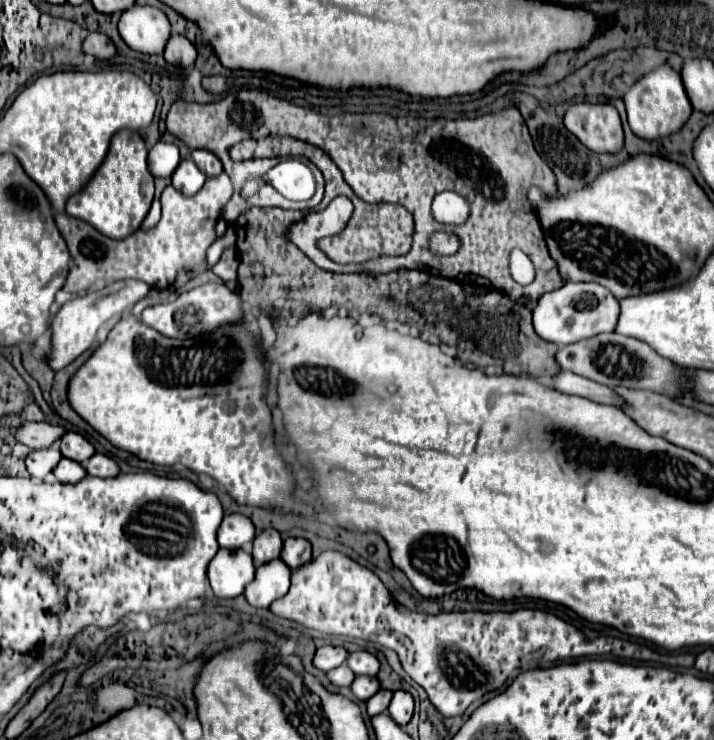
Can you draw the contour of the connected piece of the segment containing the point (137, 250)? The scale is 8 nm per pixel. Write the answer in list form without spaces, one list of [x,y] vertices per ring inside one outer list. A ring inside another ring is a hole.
[[[226,173],[208,177],[204,187],[194,197],[186,197],[172,185],[168,185],[162,191],[162,219],[158,221],[158,225],[148,231],[138,229],[136,233],[120,241],[98,233],[88,223],[74,219],[66,213],[56,215],[56,225],[64,241],[68,243],[72,255],[72,267],[64,291],[78,295],[82,291],[88,291],[88,287],[96,279],[102,279],[106,283],[138,279],[150,285],[152,289],[168,289],[174,283],[178,269],[188,265],[192,267],[194,275],[198,275],[198,267],[204,267],[200,263],[204,263],[202,259],[206,249],[216,241],[214,225],[220,219],[222,209],[232,199],[232,195],[234,195],[232,179],[228,179]]]

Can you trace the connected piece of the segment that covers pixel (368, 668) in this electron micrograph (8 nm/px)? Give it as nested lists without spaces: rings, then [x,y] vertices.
[[[356,651],[356,653],[350,653],[348,659],[346,659],[346,665],[356,673],[356,675],[370,675],[374,677],[378,673],[378,659],[368,653],[368,651]]]

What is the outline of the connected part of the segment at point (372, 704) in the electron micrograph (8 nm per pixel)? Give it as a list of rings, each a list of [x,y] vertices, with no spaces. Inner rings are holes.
[[[380,689],[374,697],[370,697],[370,699],[366,701],[368,715],[374,717],[374,715],[378,715],[378,713],[384,713],[384,711],[388,709],[390,699],[392,699],[392,691],[388,691],[388,689]]]

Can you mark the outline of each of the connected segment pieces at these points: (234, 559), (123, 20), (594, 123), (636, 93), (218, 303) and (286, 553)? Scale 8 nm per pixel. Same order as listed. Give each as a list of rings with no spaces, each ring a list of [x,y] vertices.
[[[220,549],[208,565],[210,587],[218,599],[236,599],[254,579],[254,571],[252,555],[244,549]]]
[[[132,5],[120,15],[118,31],[130,49],[154,55],[164,51],[170,37],[170,23],[158,7]]]
[[[572,101],[564,113],[564,125],[594,153],[616,153],[624,143],[620,115],[610,103]]]
[[[670,65],[654,67],[654,71],[642,75],[642,79],[638,79],[622,99],[626,105],[630,129],[642,139],[672,135],[674,131],[678,131],[678,127],[682,127],[682,123],[686,123],[686,119],[692,113],[692,105],[684,91],[680,73],[676,73]]]
[[[208,283],[182,293],[174,303],[168,303],[168,305],[160,303],[144,309],[140,321],[166,337],[186,339],[186,337],[198,337],[202,333],[208,333],[224,323],[236,323],[240,317],[242,317],[242,301],[238,299],[238,295],[230,291],[226,285]]]
[[[286,539],[280,559],[290,569],[298,569],[298,567],[310,563],[310,559],[312,559],[312,547],[310,547],[310,543],[306,539]]]

